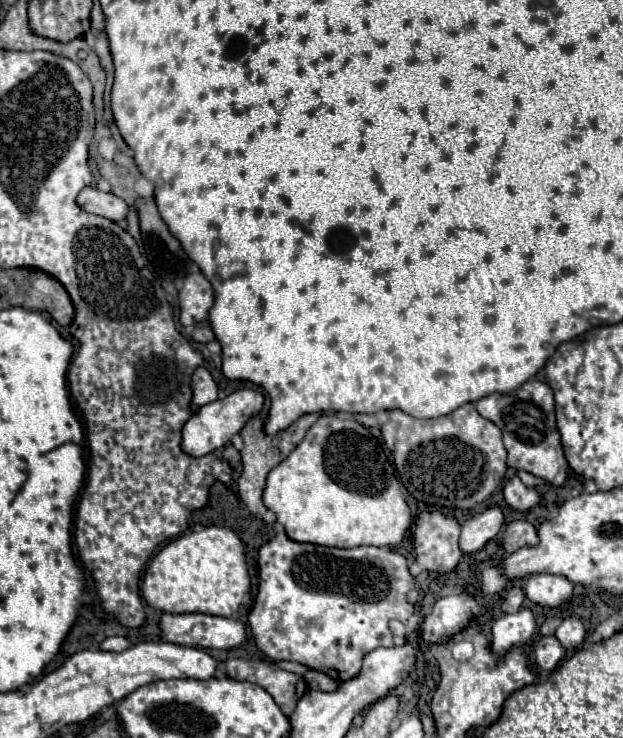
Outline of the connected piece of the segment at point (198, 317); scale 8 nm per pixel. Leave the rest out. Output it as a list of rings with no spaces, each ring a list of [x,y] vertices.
[[[192,273],[184,279],[182,289],[178,291],[180,299],[180,323],[184,327],[196,325],[208,317],[208,311],[214,303],[214,289],[202,273]]]

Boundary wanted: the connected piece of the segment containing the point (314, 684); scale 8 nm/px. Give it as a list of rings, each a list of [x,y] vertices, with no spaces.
[[[308,671],[304,675],[306,683],[310,685],[310,689],[318,689],[318,691],[333,692],[337,688],[337,681],[324,675],[324,673],[318,673],[318,671]]]

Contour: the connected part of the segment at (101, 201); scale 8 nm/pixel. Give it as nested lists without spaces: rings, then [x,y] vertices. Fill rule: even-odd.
[[[84,187],[80,191],[76,203],[92,215],[100,215],[100,217],[106,217],[112,221],[122,221],[128,213],[128,205],[120,197],[98,191],[96,187]]]

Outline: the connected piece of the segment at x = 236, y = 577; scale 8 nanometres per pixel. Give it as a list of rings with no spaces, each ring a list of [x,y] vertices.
[[[196,524],[188,535],[170,541],[148,565],[142,595],[146,603],[164,613],[208,613],[234,617],[244,595],[250,591],[250,577],[244,547],[232,529]]]

